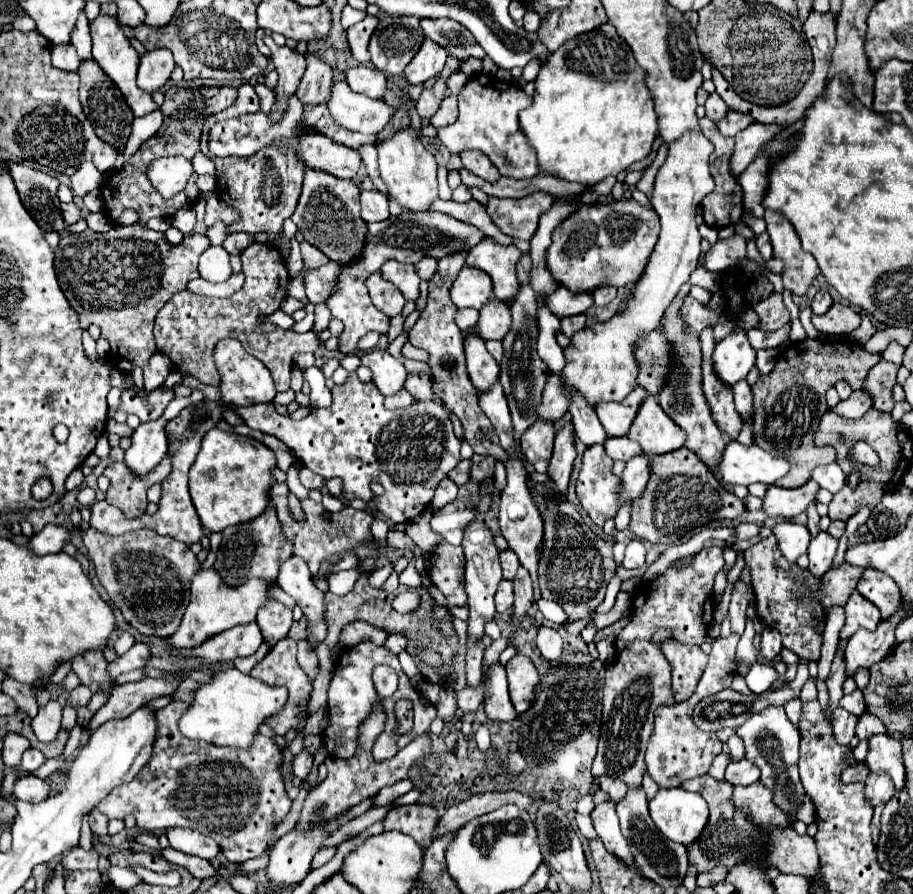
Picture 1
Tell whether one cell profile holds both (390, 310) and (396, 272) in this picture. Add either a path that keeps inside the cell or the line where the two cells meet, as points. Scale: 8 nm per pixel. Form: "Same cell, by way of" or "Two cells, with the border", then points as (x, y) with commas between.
Two cells, with the border (381, 270), (384, 279), (390, 280), (390, 283), (393, 284), (393, 286), (398, 287), (398, 289), (402, 292), (402, 295), (407, 300)

